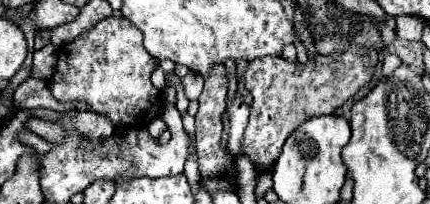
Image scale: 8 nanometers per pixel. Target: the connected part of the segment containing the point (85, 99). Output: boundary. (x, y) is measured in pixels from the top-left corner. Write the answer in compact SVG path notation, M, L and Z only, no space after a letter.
M109 16L107 20L97 22L91 30L83 32L71 44L59 48L55 74L49 78L47 86L59 102L83 102L91 112L107 116L115 128L145 128L147 122L155 120L163 110L161 90L151 84L151 72L155 64L157 60L153 60L153 56L143 48L143 34L129 20Z

